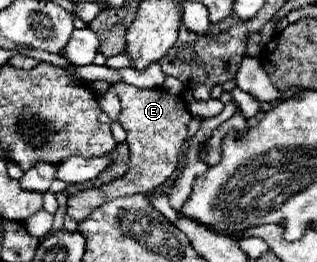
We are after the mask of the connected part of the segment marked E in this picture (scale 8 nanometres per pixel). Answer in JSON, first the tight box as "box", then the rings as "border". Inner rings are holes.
{"box":[67,83,191,223],"border":[[[117,83],[111,89],[121,99],[121,113],[117,121],[127,131],[127,147],[129,147],[131,165],[123,177],[95,189],[85,189],[69,197],[67,213],[77,223],[83,221],[95,207],[107,201],[113,201],[125,195],[135,195],[135,193],[151,193],[157,185],[167,181],[169,175],[175,171],[179,147],[187,137],[187,125],[191,121],[191,113],[187,111],[187,103],[179,95],[169,95],[163,89],[139,89],[127,83]]]}

